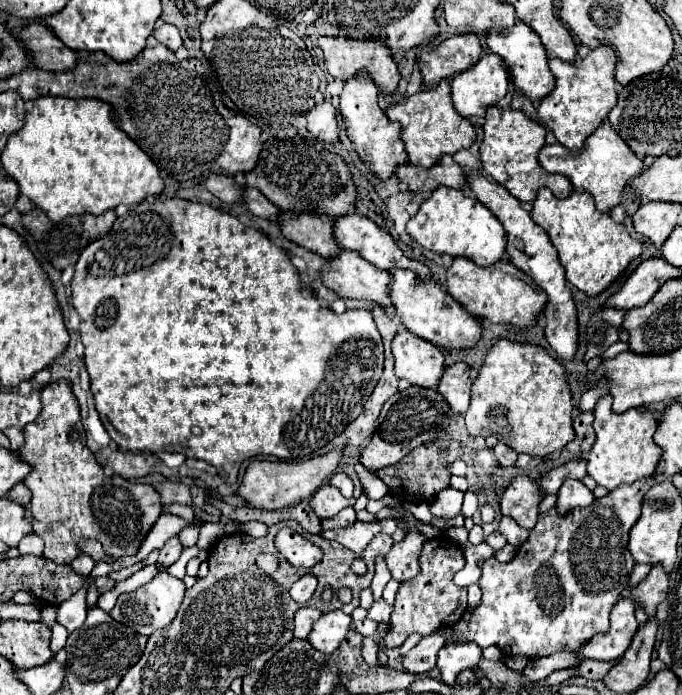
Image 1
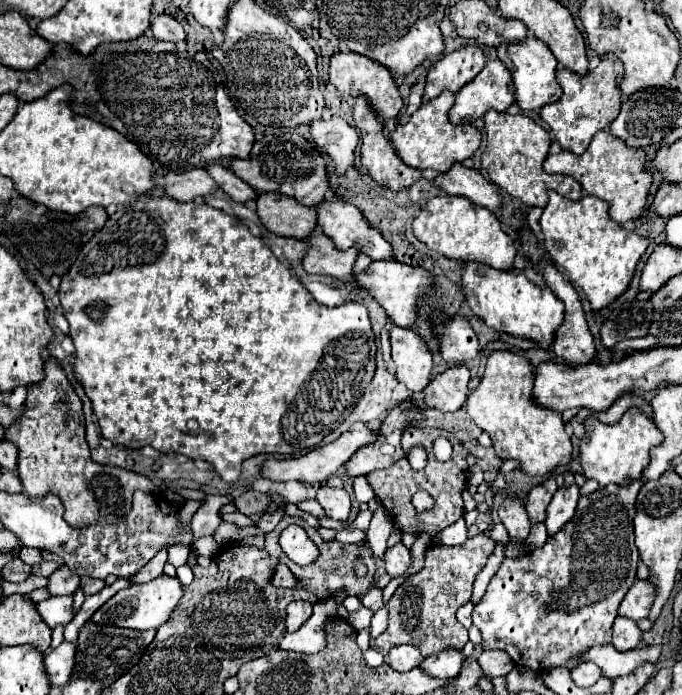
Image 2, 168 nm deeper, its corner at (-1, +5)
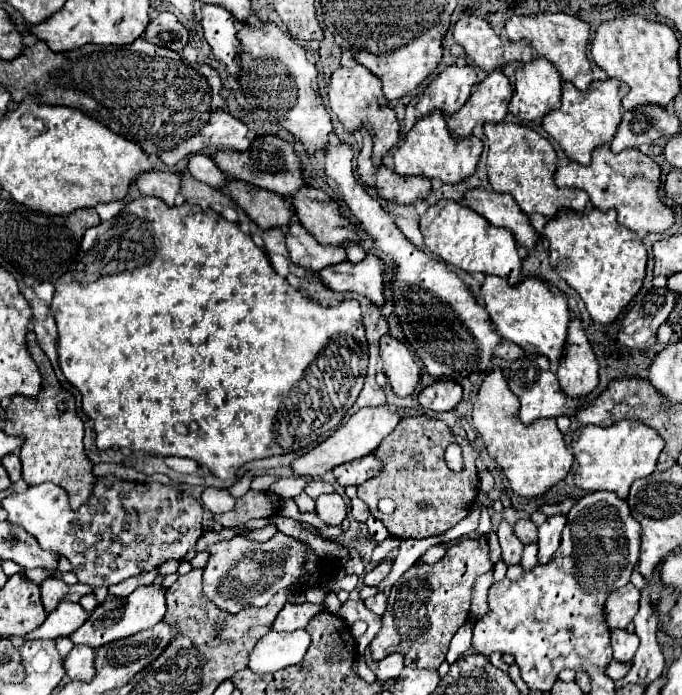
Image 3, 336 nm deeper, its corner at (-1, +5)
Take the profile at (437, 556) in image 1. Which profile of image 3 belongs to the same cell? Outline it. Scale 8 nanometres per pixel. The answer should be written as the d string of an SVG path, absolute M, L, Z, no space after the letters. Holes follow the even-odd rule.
M462 538L448 546L446 556L436 564L416 564L404 572L390 590L382 628L370 642L370 656L382 660L392 652L406 656L406 666L438 668L448 654L456 630L466 622L476 578L494 564L486 538Z

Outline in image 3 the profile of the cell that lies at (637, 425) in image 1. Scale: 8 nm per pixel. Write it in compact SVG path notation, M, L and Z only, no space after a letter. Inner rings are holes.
M620 420L608 428L582 426L572 444L576 458L576 486L586 492L614 490L620 498L626 498L634 480L646 478L654 472L662 448L664 442L660 434L642 420Z

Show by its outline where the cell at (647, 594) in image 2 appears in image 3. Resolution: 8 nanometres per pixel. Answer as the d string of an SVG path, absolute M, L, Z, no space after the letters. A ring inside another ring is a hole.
M634 584L614 590L606 600L606 622L610 628L626 628L638 612L640 590Z

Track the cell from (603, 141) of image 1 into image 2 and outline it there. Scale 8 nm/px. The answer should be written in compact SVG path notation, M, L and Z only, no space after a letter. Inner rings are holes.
M606 130L592 138L588 150L582 156L564 150L556 156L550 154L544 162L544 170L548 174L564 174L578 180L586 194L592 194L610 204L610 218L618 224L626 224L644 216L648 190L652 186L652 172L646 170L646 154L642 148L628 148Z

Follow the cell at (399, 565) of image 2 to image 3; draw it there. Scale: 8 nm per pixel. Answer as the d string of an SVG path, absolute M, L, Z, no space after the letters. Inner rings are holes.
M382 560L374 570L370 570L370 572L366 574L364 582L366 582L368 586L378 586L378 584L390 574L390 570L392 570L392 560Z

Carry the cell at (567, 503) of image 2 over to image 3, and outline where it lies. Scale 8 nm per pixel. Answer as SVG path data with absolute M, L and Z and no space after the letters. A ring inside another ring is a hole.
M552 514L538 528L538 562L548 562L560 546L560 534L566 526L566 514Z

